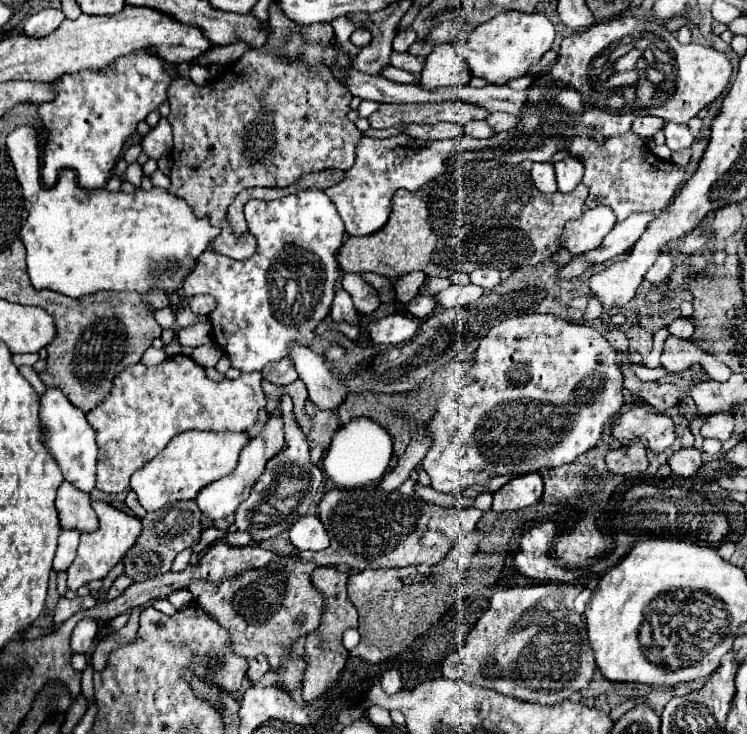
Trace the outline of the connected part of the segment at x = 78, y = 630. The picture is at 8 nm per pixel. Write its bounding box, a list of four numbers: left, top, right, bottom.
[72,618,98,654]

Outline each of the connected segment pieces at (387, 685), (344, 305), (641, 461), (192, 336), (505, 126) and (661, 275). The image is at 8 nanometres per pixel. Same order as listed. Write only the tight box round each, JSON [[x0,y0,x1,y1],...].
[[380,670,402,694],[330,288,360,324],[606,442,648,474],[178,322,212,346],[486,112,518,132],[646,252,674,286]]

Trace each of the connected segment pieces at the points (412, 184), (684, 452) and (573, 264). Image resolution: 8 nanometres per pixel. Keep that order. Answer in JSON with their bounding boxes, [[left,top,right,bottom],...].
[[326,134,476,236],[668,448,702,478],[560,258,592,280]]

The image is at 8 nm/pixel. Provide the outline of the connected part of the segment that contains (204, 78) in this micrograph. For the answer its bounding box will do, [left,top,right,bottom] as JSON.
[190,64,208,84]

